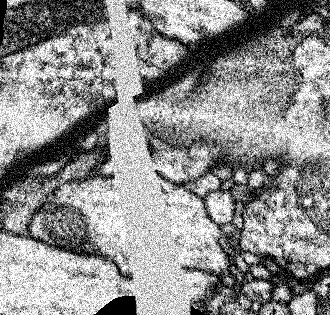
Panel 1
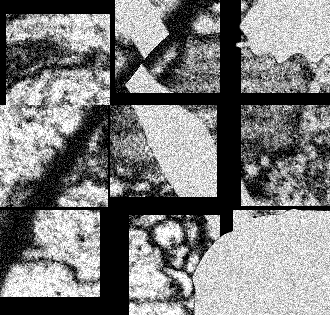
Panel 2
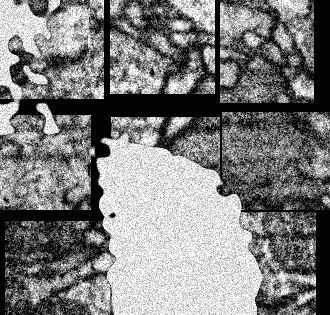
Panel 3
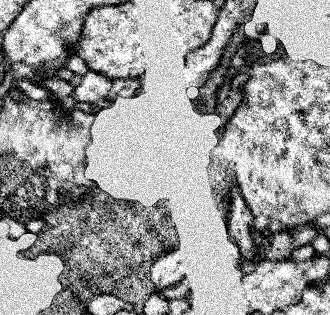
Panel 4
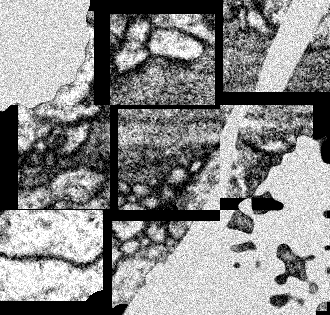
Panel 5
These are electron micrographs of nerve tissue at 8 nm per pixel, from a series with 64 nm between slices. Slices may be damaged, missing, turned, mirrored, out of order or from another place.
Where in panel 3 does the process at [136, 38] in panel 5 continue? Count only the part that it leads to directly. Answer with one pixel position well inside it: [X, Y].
[178, 88]

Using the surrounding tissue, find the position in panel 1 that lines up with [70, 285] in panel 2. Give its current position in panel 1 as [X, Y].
[113, 279]

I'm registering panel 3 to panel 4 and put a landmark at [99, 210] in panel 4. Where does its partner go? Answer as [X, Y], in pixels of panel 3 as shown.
[263, 171]

